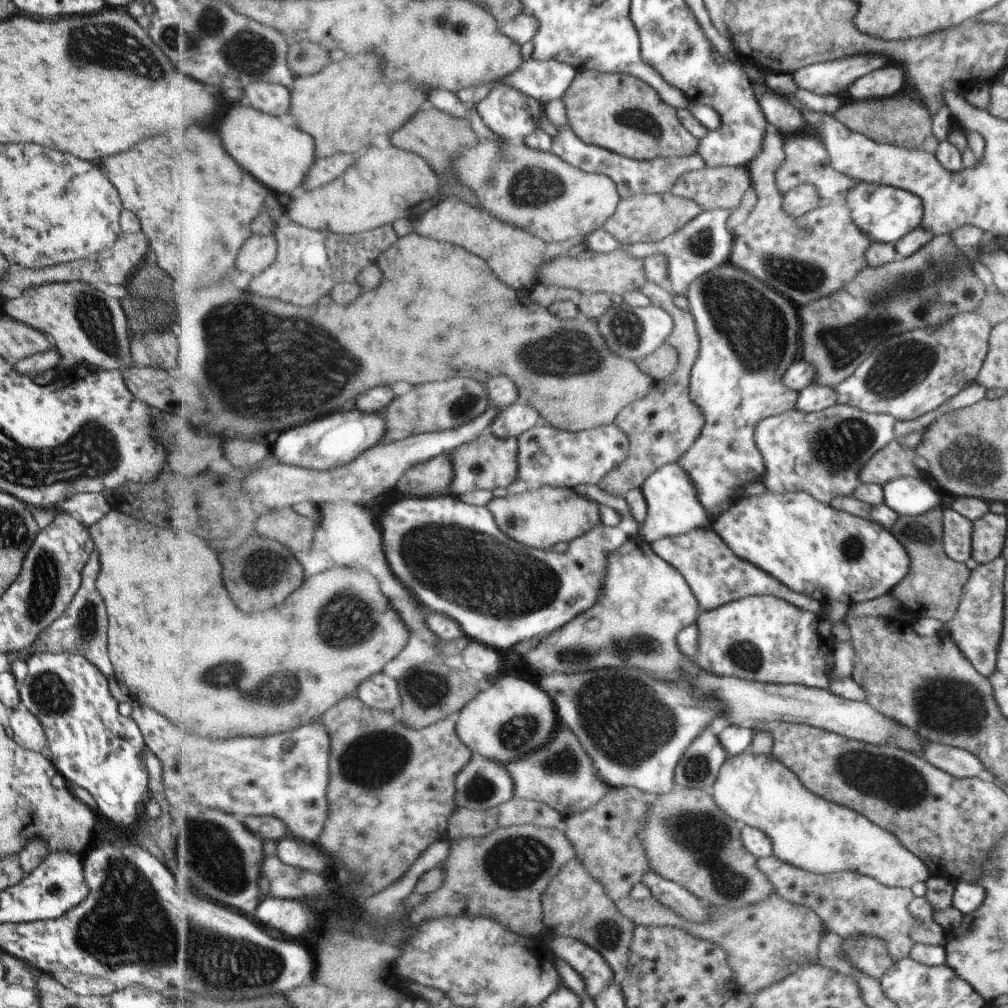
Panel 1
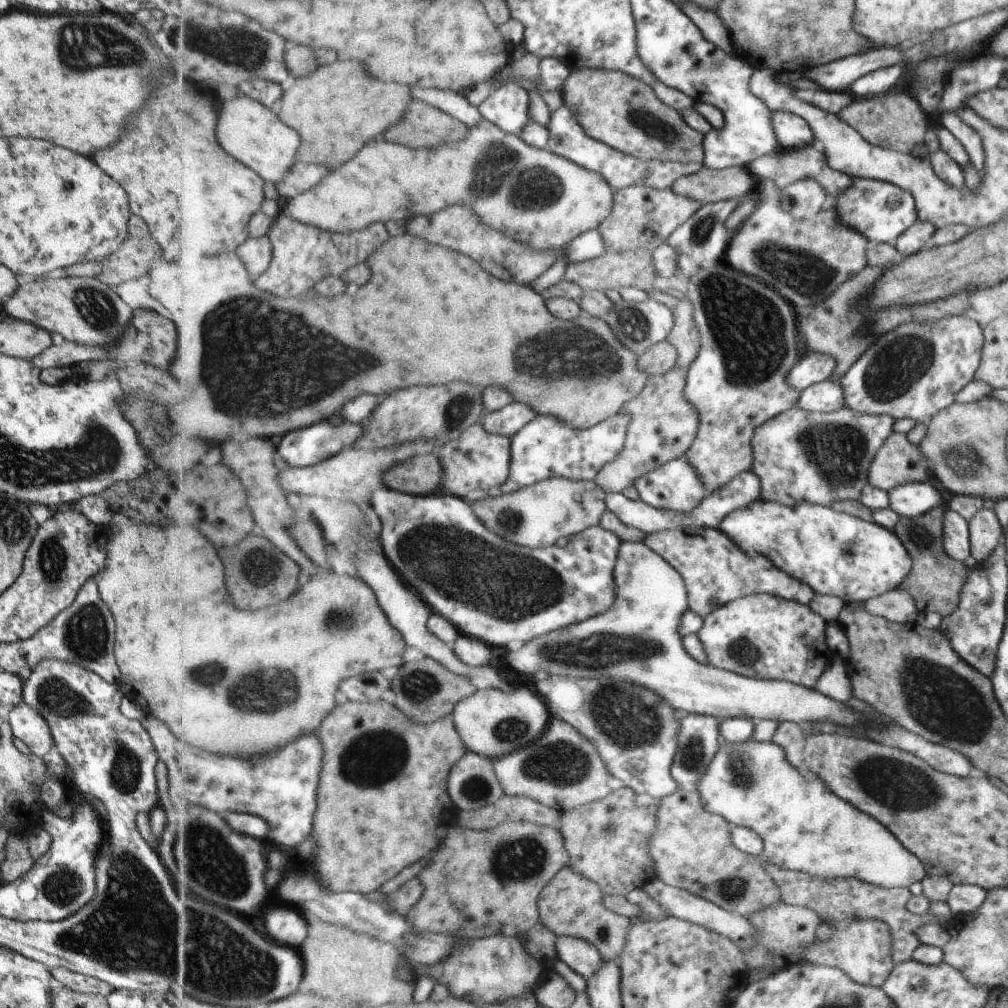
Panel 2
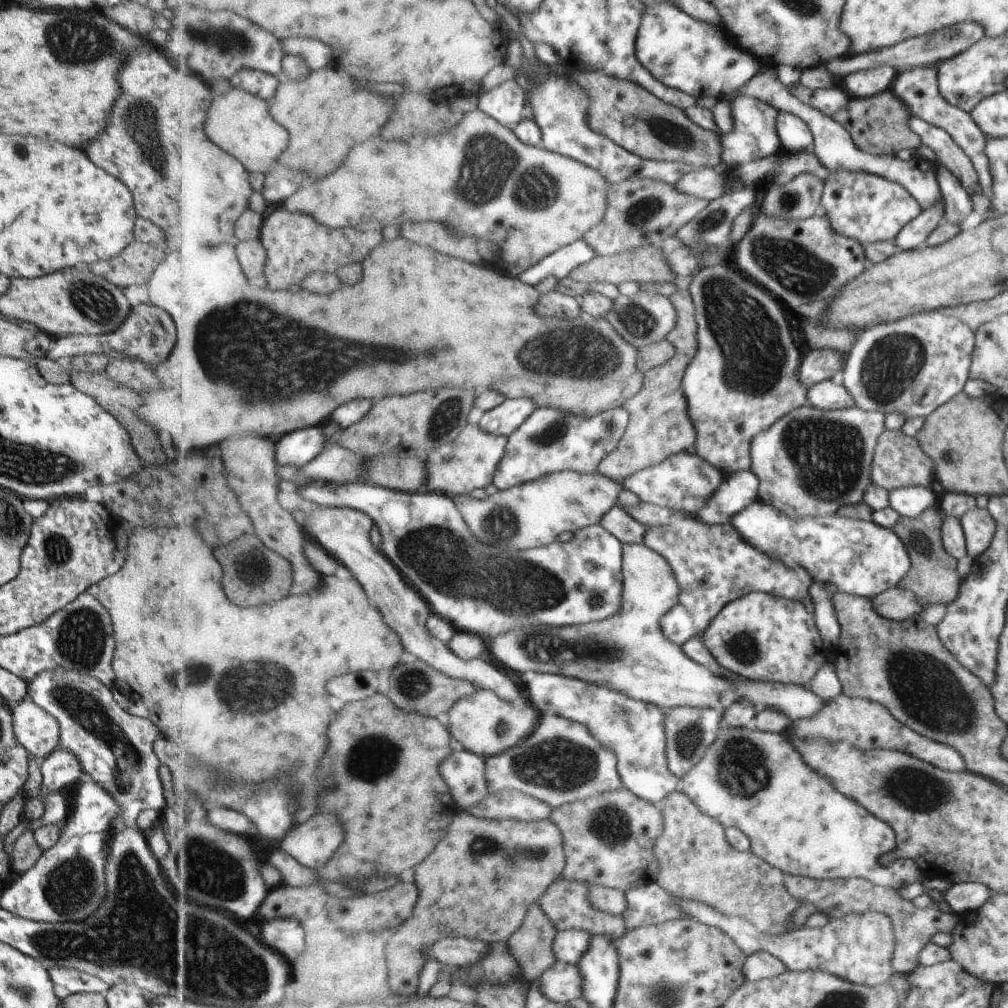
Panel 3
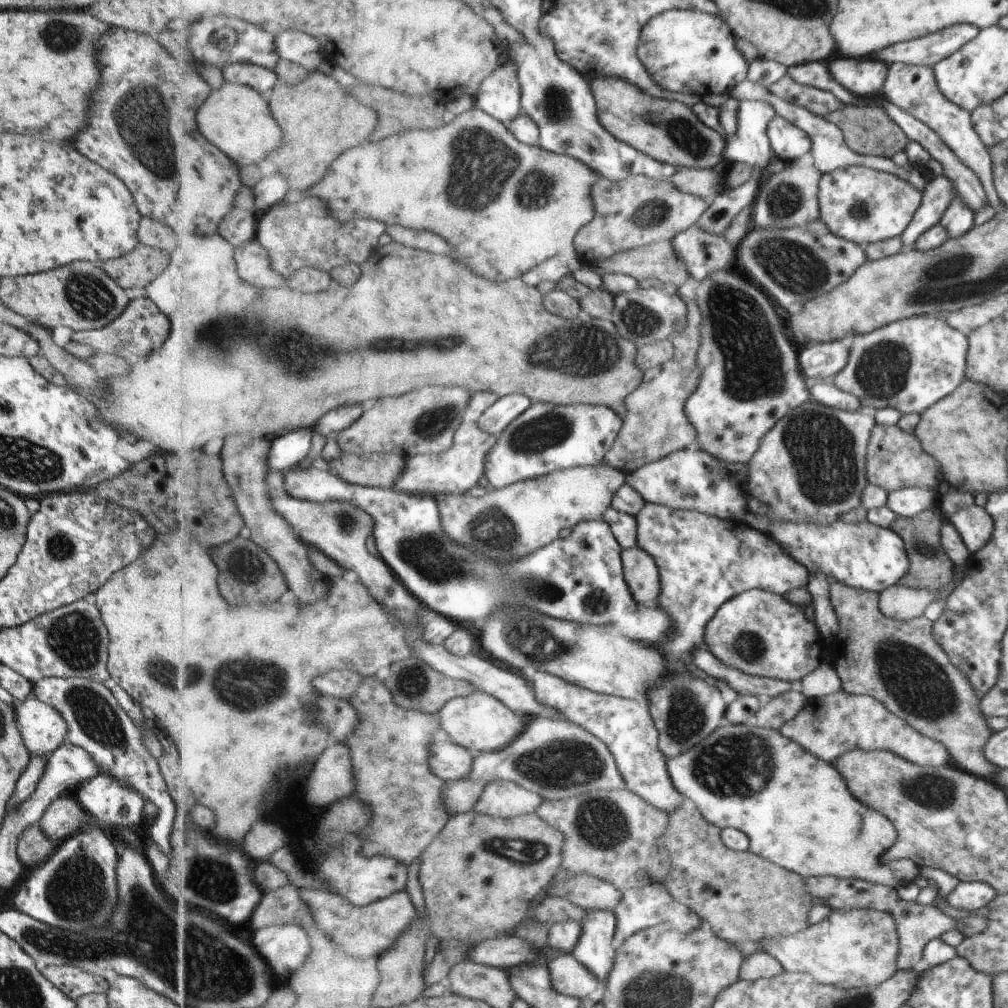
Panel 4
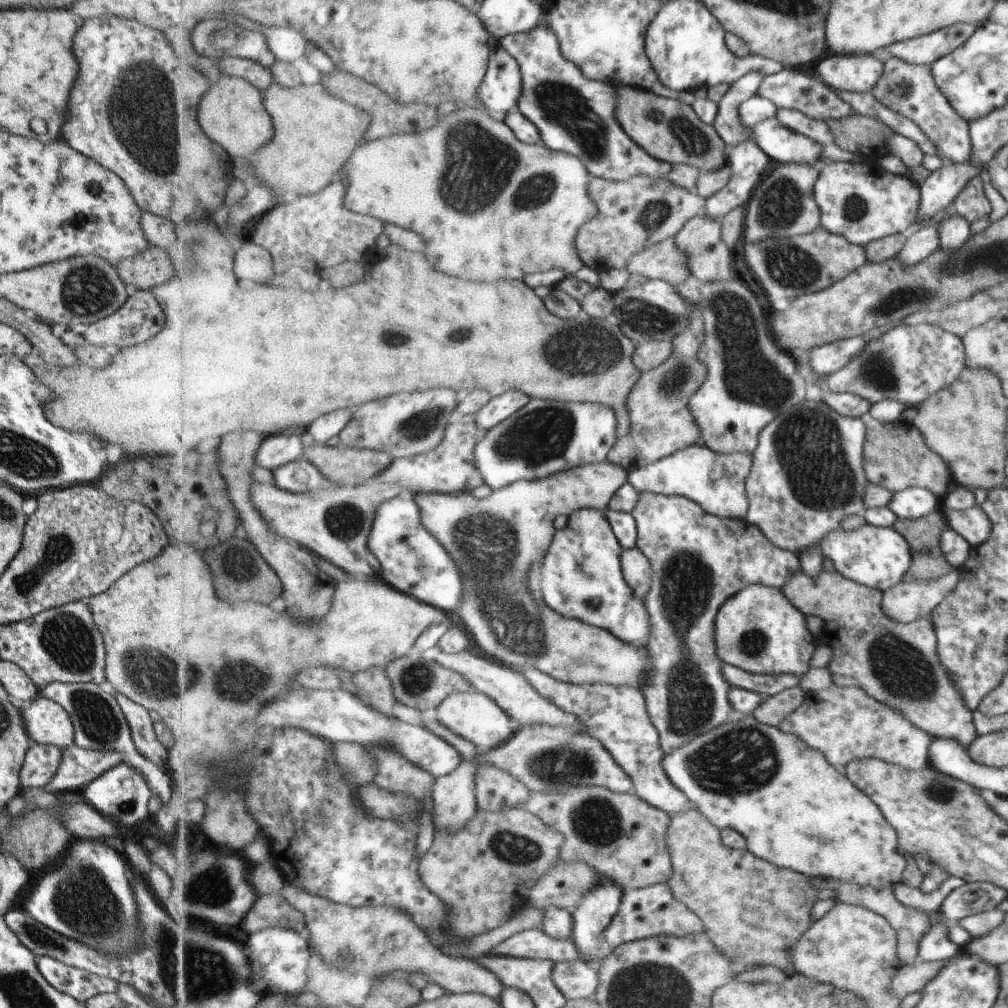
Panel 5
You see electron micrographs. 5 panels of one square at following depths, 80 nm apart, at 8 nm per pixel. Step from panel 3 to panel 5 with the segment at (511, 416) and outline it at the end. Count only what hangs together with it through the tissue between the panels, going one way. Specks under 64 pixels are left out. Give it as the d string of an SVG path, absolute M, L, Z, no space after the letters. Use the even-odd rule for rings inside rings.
M504 392L494 396L477 414L476 421L480 430L488 432L490 428L507 420L522 408L525 408L531 398L524 392Z

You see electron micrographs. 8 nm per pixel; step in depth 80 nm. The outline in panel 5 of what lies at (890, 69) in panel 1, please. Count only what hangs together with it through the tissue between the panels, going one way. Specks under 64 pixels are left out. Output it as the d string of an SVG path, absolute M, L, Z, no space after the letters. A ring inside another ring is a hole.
M831 52L812 67L829 87L850 93L862 93L875 86L883 68L883 64L870 54L837 55Z

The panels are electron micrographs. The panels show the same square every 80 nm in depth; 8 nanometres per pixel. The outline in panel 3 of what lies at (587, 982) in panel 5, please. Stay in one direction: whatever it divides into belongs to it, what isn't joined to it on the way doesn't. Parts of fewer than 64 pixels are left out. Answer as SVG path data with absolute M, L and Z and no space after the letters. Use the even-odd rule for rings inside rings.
M555 961L538 980L540 991L552 1001L571 1001L584 996L584 976L577 963Z

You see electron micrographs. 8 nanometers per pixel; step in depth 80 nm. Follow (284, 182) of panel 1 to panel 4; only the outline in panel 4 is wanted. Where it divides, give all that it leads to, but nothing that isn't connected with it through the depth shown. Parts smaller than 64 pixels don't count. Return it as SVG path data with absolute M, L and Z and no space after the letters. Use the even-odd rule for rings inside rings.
M225 80L225 84L219 90L213 90L201 105L197 120L205 138L213 140L213 144L217 144L223 152L229 152L229 156L233 156L237 164L261 162L277 148L282 138L281 130L277 130L277 124L267 106L267 100L256 88L246 84Z

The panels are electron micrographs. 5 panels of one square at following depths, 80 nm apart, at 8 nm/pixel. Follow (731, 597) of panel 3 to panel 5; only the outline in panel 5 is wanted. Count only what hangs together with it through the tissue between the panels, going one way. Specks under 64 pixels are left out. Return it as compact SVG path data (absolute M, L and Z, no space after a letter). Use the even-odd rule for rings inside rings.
M639 492L632 510L638 526L636 548L644 553L652 564L652 591L644 598L646 614L650 617L650 634L644 642L647 654L646 669L642 672L640 686L645 693L649 714L657 730L661 732L665 753L673 747L691 742L695 737L713 730L727 718L733 718L733 707L727 700L732 686L723 686L723 692L711 688L711 684L729 684L723 678L719 655L716 651L716 618L720 608L731 596L749 585L769 585L781 590L789 579L800 570L799 554L779 548L761 532L758 526L747 520L720 517L706 511L692 498L681 495L656 495Z

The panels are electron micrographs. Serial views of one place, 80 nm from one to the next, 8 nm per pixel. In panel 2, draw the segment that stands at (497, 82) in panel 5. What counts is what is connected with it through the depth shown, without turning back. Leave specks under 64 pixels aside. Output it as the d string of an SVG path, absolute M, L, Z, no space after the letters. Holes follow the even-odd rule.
M519 83L497 87L478 106L479 112L502 131L519 135L529 122L529 94Z

